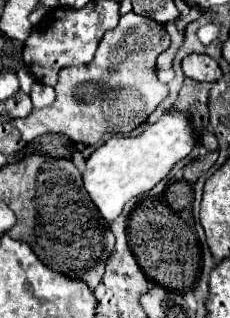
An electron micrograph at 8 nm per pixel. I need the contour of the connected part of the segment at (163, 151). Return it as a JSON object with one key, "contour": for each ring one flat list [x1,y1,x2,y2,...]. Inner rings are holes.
{"contour":[[166,112,160,122,150,124,142,134,110,136,102,146,98,146,86,160,86,170,82,174,84,188,102,218,106,222,114,222,128,200,152,190,178,160,190,154,192,148,194,136,188,126,188,114]]}

